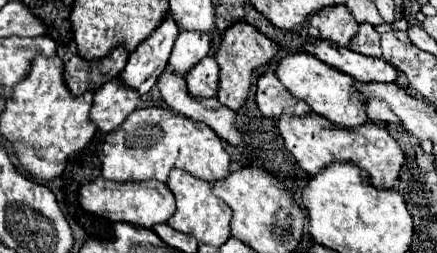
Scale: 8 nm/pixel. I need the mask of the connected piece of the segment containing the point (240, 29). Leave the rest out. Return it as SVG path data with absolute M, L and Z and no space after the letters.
M237 22L235 26L231 26L231 30L221 34L221 44L219 50L215 50L215 60L219 64L221 76L219 76L219 94L217 100L223 106L229 106L231 110L241 110L245 106L249 88L251 88L251 78L257 70L267 68L273 64L275 54L279 52L279 46L273 44L267 36L259 34L259 30L251 24L245 22Z

